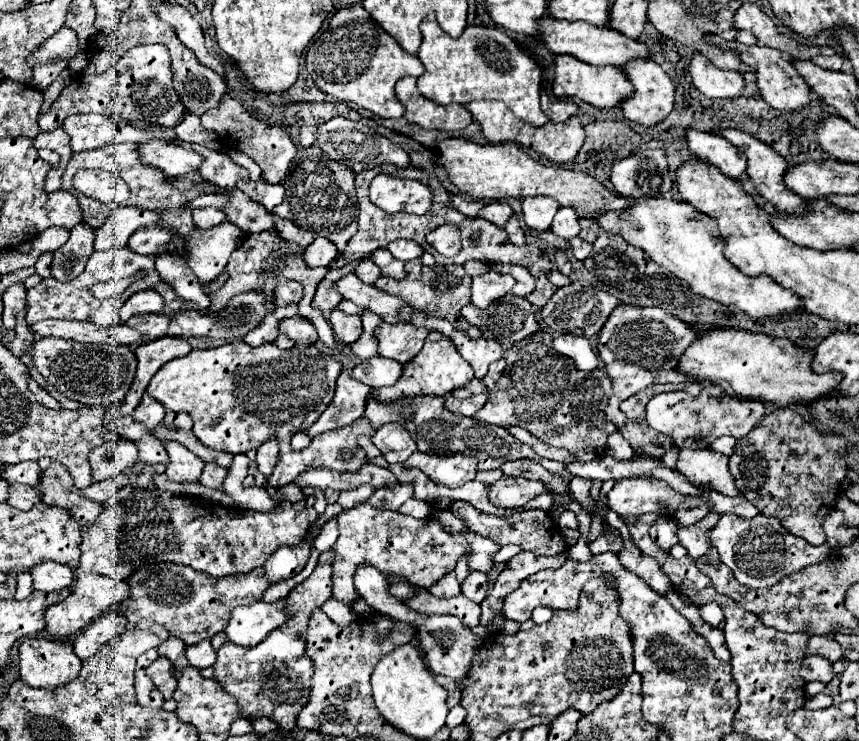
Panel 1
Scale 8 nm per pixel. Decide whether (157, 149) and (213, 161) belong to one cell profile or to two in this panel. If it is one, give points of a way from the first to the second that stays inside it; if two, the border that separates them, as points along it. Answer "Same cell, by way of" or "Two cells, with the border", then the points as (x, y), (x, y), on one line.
Two cells, with the border (188, 146), (192, 150), (195, 150), (197, 153), (200, 153), (204, 157), (204, 163), (202, 164), (202, 166), (200, 166), (199, 172)

